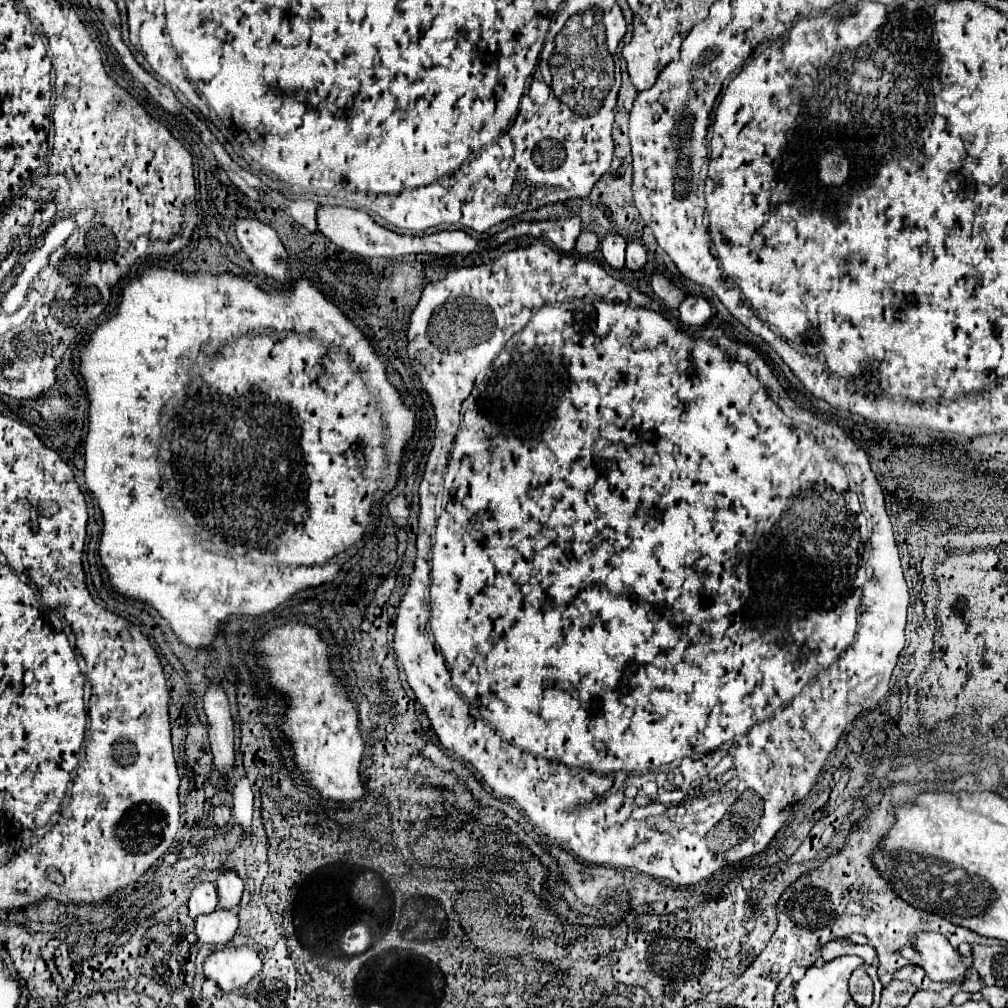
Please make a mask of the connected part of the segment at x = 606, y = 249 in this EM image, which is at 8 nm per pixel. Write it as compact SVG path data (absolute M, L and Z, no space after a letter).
M606 235L600 243L602 255L614 269L624 269L624 253L626 253L626 241L620 235Z

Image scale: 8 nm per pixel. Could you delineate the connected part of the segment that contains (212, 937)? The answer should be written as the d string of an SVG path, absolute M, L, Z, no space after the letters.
M216 907L212 915L200 915L200 919L196 919L196 935L200 943L214 943L216 947L222 947L232 939L236 929L238 913L234 909L224 911L222 907Z

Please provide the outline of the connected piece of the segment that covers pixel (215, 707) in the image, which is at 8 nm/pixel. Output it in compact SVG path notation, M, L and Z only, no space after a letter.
M212 685L204 693L204 711L210 723L210 749L214 755L214 767L228 775L234 767L234 721L230 705L222 687Z

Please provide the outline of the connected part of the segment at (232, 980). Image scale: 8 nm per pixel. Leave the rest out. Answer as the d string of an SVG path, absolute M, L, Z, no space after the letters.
M226 945L210 953L204 961L204 975L214 979L222 991L244 987L262 969L262 961L252 947Z

